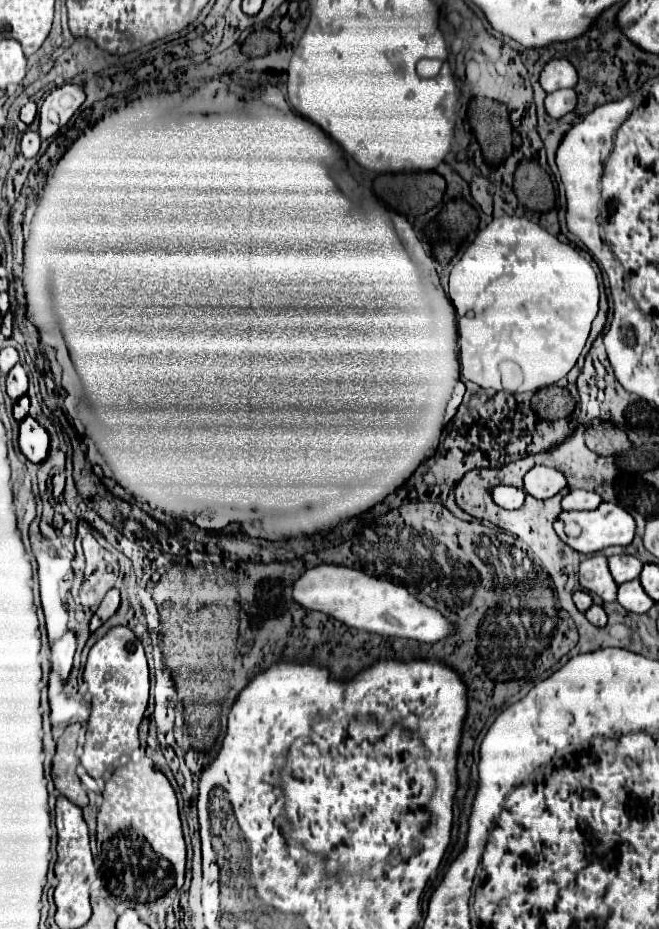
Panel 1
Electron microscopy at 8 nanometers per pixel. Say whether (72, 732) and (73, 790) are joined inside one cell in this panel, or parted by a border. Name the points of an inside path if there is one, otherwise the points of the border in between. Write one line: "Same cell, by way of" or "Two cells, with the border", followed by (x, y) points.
Same cell, by way of (70, 761)

